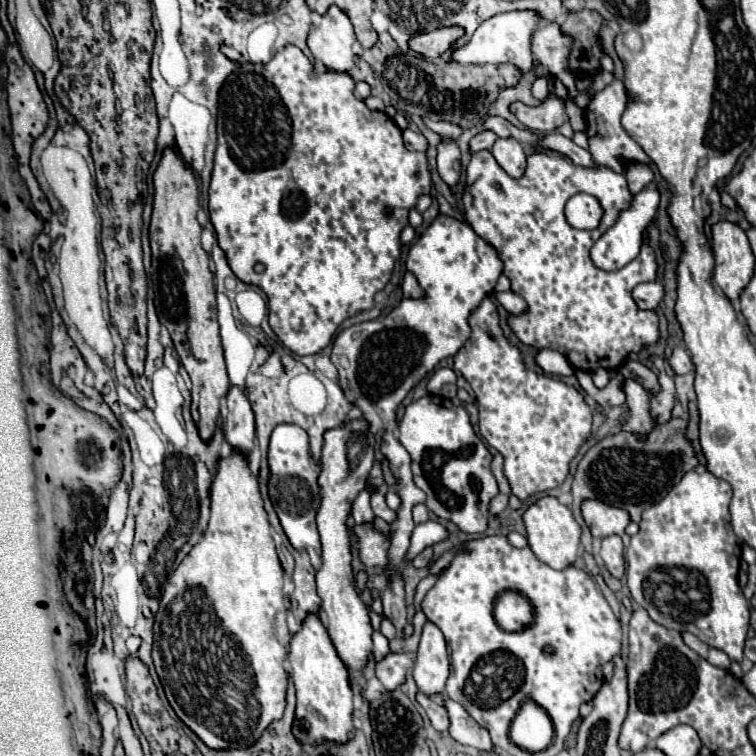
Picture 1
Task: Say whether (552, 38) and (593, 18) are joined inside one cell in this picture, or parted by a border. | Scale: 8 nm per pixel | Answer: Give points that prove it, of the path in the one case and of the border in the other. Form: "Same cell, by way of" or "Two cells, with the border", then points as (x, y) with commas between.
Two cells, with the border (560, 26), (561, 33), (572, 39), (566, 70), (569, 70), (572, 76), (574, 76)

